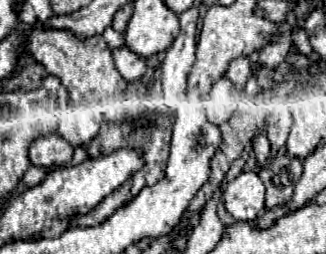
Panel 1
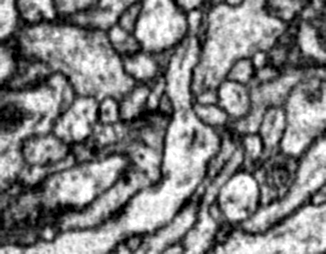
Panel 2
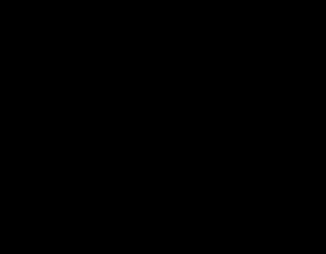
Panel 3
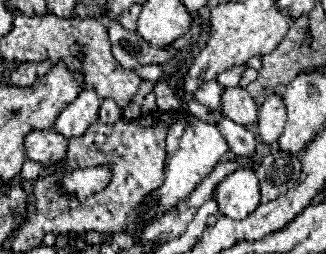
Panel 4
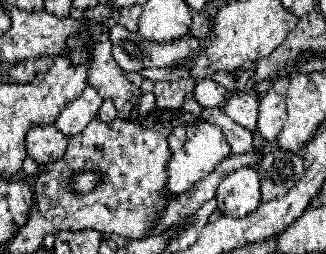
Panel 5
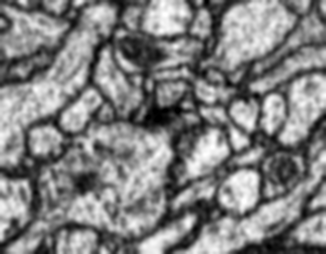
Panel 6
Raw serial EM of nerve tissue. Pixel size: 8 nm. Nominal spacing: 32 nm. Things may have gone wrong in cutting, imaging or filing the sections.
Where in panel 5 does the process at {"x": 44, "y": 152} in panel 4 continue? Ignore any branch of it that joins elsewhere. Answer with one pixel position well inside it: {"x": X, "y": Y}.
{"x": 44, "y": 145}

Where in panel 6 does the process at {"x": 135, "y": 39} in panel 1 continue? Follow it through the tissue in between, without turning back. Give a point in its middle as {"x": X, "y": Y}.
{"x": 168, "y": 15}

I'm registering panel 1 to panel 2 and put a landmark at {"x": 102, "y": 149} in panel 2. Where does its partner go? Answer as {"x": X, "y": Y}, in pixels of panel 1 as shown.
{"x": 108, "y": 148}

